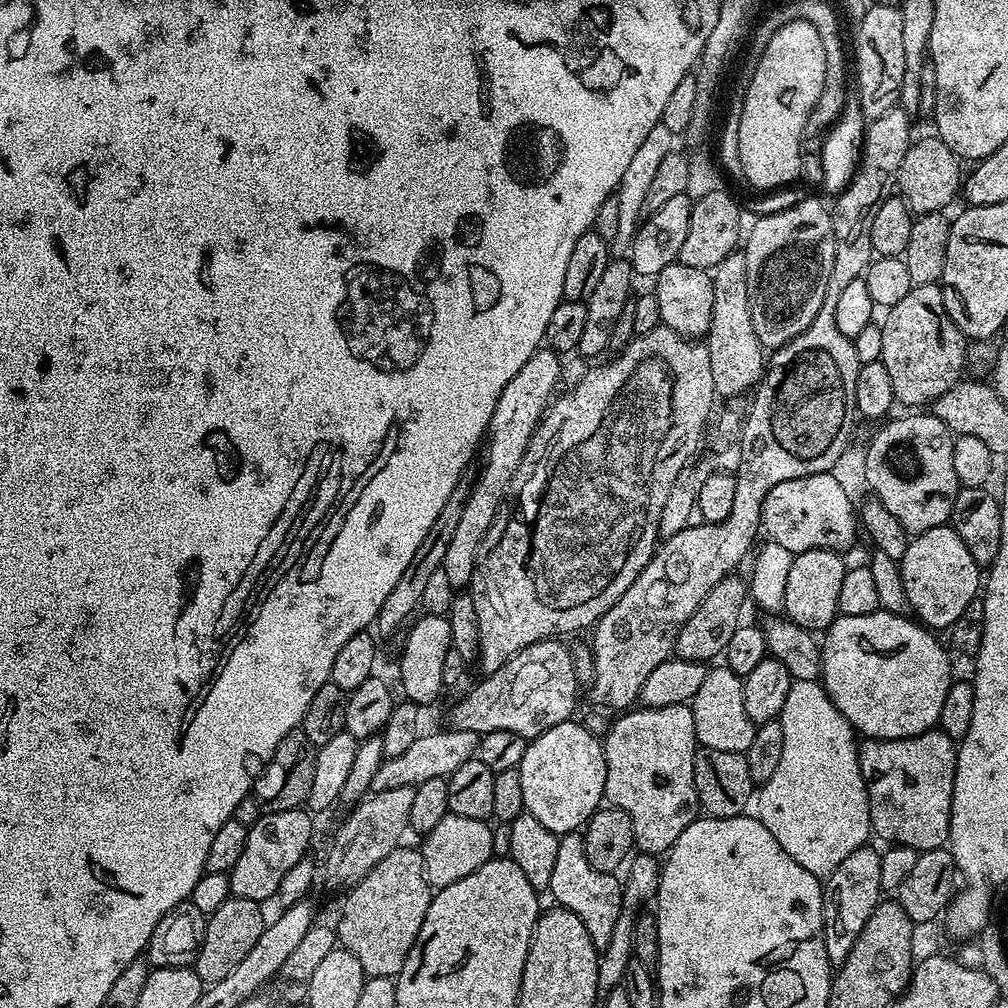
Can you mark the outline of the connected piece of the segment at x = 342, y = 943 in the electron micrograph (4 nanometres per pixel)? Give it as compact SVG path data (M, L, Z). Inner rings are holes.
M401 846L396 848L366 878L362 878L347 889L344 905L340 908L340 921L334 924L339 947L345 948L358 962L362 962L365 977L390 976L396 977L402 970L414 942L418 938L418 930L422 930L422 922L426 918L426 910L430 906L434 890L429 886L424 873L422 854L415 847Z

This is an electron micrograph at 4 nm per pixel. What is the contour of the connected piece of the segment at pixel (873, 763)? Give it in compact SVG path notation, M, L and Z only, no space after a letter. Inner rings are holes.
M939 730L897 740L865 739L859 745L860 769L868 787L872 831L877 837L880 835L882 839L888 840L884 842L889 845L910 846L919 853L943 848L948 844L948 831L952 821L957 747L957 741L951 740L945 732Z

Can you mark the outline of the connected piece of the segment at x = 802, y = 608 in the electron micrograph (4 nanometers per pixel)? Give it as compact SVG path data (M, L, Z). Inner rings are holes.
M815 548L793 555L790 574L786 578L786 598L783 615L792 623L809 630L826 630L836 619L840 607L838 593L842 591L842 582L846 571L845 557L828 548Z

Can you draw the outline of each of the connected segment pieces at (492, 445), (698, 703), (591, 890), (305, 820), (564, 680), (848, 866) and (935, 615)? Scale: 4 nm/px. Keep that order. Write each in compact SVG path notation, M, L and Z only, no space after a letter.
M541 347L528 359L526 366L522 366L522 370L518 370L518 374L514 374L514 378L506 382L506 390L502 390L502 398L498 398L498 406L494 406L494 414L488 423L486 443L482 448L482 452L488 455L484 473L481 474L480 480L478 476L473 483L468 501L462 506L462 519L458 521L458 530L454 530L454 538L446 549L443 570L446 578L450 578L450 586L455 590L464 590L471 585L480 543L484 541L485 532L490 530L497 516L501 515L500 499L506 494L509 495L512 480L516 477L528 444L550 407L552 391L555 390L556 383L562 380L560 360L561 357L552 348Z
M726 666L715 667L709 667L702 686L698 686L698 694L694 694L690 702L694 714L696 743L700 748L710 750L747 753L750 742L754 742L757 725L752 723L750 714L746 714L743 679Z
M579 831L566 832L560 836L554 874L547 891L556 899L553 901L559 907L578 914L582 926L586 926L586 934L590 934L598 950L603 950L610 942L614 926L617 925L620 914L625 911L622 884L616 879L613 873L594 870L594 866L590 866L584 849L584 838Z
M304 808L294 810L268 810L261 815L258 822L248 829L246 846L238 862L234 862L228 881L232 887L232 895L247 900L270 901L275 897L278 886L282 886L282 878L294 870L299 860L305 859L308 843L312 840L312 820Z
M559 639L539 640L526 646L518 654L510 657L498 670L487 673L481 684L476 684L456 704L452 712L451 727L483 734L494 730L510 730L513 734L522 734L526 741L533 740L541 732L558 726L564 720L573 719L572 711L576 708L576 664Z
M865 846L854 850L823 881L824 889L824 941L828 961L834 966L842 965L854 950L854 942L858 942L858 934L866 926L870 914L882 902L880 887L880 852Z
M951 526L931 528L913 535L908 542L906 554L899 560L902 582L906 586L906 598L910 598L910 606L915 619L932 630L948 630L958 621L962 612L970 602L974 602L982 592L982 565L976 561L974 554L966 548L966 542Z

